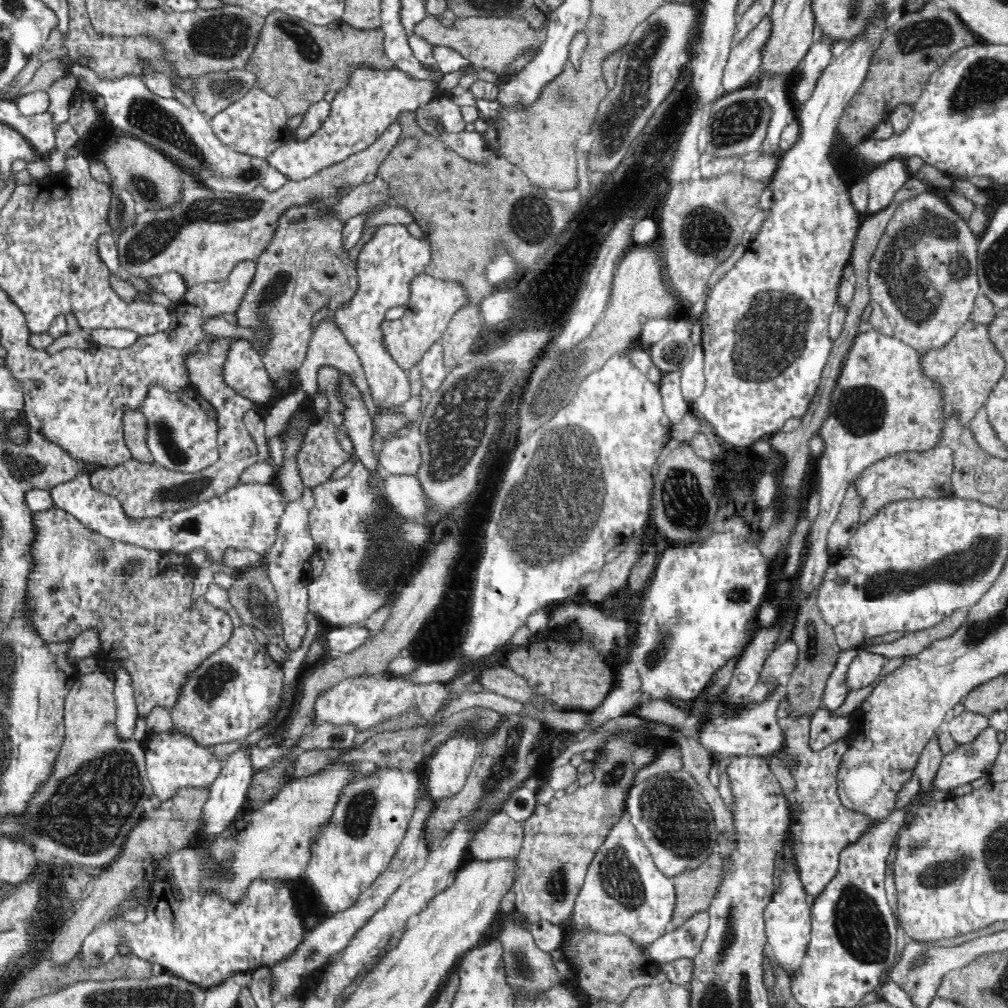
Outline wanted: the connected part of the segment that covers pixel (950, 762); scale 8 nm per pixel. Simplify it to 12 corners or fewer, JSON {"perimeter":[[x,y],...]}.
{"perimeter":[[986,727],[943,755],[932,787],[990,775],[1000,746]]}

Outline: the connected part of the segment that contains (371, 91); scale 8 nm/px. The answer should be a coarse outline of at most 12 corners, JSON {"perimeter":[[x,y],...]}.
{"perimeter":[[360,65],[324,124],[266,160],[300,181],[368,148],[437,85]]}

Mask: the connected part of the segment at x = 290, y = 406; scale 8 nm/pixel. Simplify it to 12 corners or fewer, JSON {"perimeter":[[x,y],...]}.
{"perimeter":[[300,384],[268,409],[265,438],[279,435],[286,422],[315,391]]}

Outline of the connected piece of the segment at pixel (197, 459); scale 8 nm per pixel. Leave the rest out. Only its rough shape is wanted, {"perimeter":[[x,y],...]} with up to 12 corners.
{"perimeter":[[150,385],[139,412],[155,463],[219,457],[218,414],[195,388]]}

